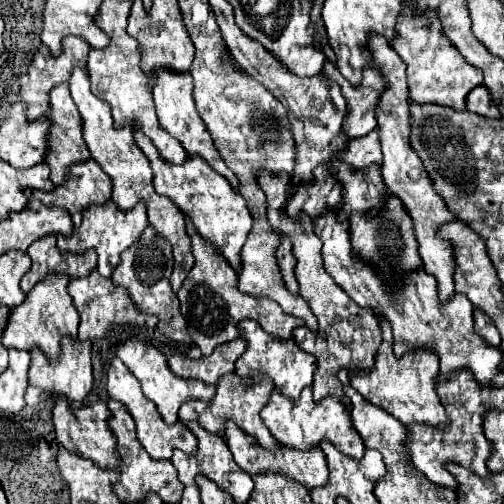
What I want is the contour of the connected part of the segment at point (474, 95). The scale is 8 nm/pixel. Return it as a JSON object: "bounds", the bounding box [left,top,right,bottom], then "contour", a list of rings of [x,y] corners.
{"bounds":[465,86,499,118],"contour":[[[477,86],[473,88],[467,98],[465,98],[467,110],[485,116],[485,118],[499,118],[497,108],[493,108],[493,100],[489,100],[489,92],[485,92],[485,86]]]}

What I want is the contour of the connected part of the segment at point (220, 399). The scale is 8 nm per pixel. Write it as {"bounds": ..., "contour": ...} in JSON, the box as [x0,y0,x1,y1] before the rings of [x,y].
{"bounds":[179,372,281,452],"contour":[[[229,372],[229,374],[223,374],[219,378],[219,382],[215,384],[215,396],[209,400],[205,412],[197,414],[195,412],[195,400],[187,400],[179,408],[179,420],[183,424],[189,424],[191,420],[197,420],[205,430],[221,434],[221,436],[223,436],[223,430],[225,430],[225,420],[233,420],[243,432],[249,432],[251,436],[255,436],[257,444],[261,444],[263,448],[269,448],[269,450],[275,452],[277,448],[281,448],[281,444],[277,440],[273,440],[273,436],[269,434],[269,430],[265,428],[265,424],[263,424],[263,420],[259,416],[261,408],[269,400],[269,392],[271,390],[273,390],[273,380],[269,380],[269,376],[263,376],[259,382],[245,382],[235,372]]]}

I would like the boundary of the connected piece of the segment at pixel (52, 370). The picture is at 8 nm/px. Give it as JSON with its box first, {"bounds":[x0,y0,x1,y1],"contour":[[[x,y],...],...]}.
{"bounds":[29,336,93,402],"contour":[[[71,336],[61,338],[61,352],[55,360],[47,358],[39,348],[31,348],[31,368],[29,368],[29,384],[37,386],[47,392],[63,394],[67,400],[73,402],[83,402],[85,396],[91,392],[93,386],[93,376],[91,376],[91,342],[89,340],[79,340]]]}

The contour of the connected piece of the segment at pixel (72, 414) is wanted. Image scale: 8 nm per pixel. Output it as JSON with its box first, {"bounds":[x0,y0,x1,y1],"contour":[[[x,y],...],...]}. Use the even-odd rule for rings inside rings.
{"bounds":[53,400,119,470],"contour":[[[57,400],[53,406],[53,424],[55,424],[59,444],[73,448],[83,458],[89,458],[93,464],[97,464],[101,468],[117,470],[117,460],[119,460],[119,456],[115,452],[117,442],[115,442],[113,432],[109,430],[107,420],[109,420],[109,408],[103,400],[99,400],[95,404],[81,404],[81,406],[73,406],[67,400]]]}

